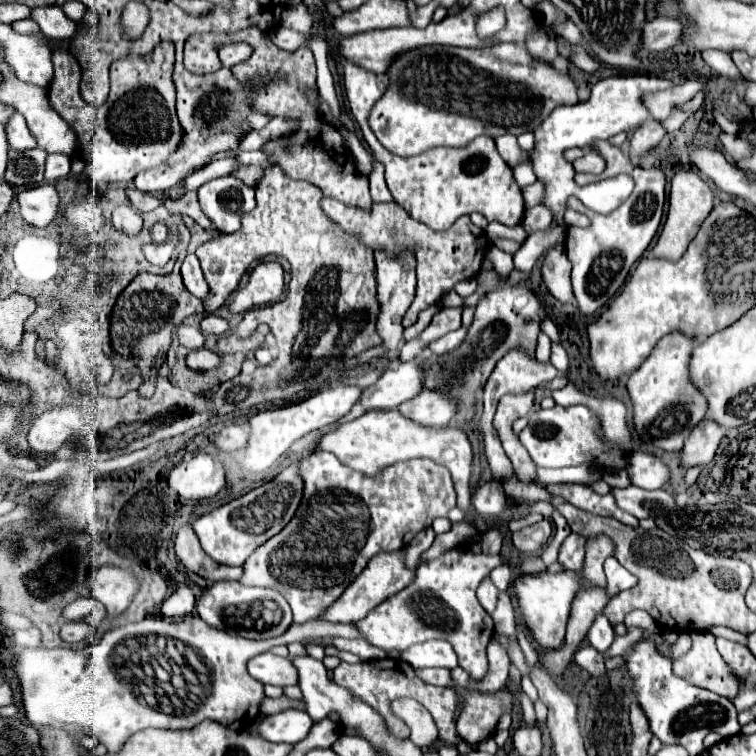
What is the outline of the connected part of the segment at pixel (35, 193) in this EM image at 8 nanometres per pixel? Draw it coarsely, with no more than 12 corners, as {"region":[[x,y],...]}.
{"region":[[50,183],[24,189],[16,199],[22,219],[50,225],[58,193]]}

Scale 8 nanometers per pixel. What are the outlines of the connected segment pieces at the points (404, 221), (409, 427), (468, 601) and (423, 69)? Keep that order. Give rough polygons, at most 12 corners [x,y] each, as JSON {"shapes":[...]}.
{"shapes":[[[330,197],[322,211],[362,245],[412,251],[416,323],[444,291],[480,273],[486,235],[470,217],[434,231],[398,203],[372,211]],[[398,409],[368,411],[318,449],[354,471],[430,459],[472,511],[472,447],[456,427],[428,429]],[[452,549],[356,627],[400,651],[448,641],[472,681],[494,623],[478,603],[500,555]],[[524,45],[396,57],[368,123],[400,157],[578,103]]]}

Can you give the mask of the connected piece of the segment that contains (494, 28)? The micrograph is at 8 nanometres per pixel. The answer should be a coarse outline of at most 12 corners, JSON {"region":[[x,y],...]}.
{"region":[[502,7],[480,13],[478,37],[494,37],[506,25]]}

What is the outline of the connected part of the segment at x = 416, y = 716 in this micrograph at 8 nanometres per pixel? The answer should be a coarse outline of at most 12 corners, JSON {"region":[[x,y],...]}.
{"region":[[408,697],[392,701],[392,713],[410,727],[420,747],[438,739],[430,713]]}

